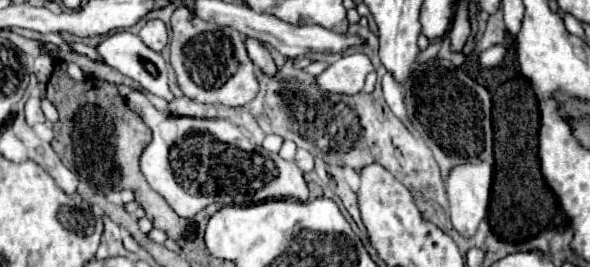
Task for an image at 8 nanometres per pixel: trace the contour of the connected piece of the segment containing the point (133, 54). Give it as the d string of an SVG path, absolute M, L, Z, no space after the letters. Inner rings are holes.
M117 31L117 33L111 33L103 39L103 43L97 47L97 51L103 55L103 59L107 61L109 67L117 69L119 73L131 77L133 81L137 81L143 89L163 97L165 101L172 101L175 99L169 91L169 79L167 79L167 67L165 67L165 61L163 57L157 53L157 51L151 51L137 35L129 33L129 31Z

